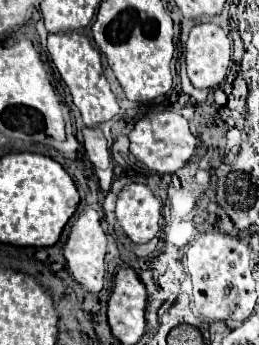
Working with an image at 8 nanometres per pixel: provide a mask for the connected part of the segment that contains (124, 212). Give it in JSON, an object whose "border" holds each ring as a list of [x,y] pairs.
{"border":[[[128,184],[118,194],[116,218],[134,244],[144,244],[160,230],[160,202],[144,184]]]}

